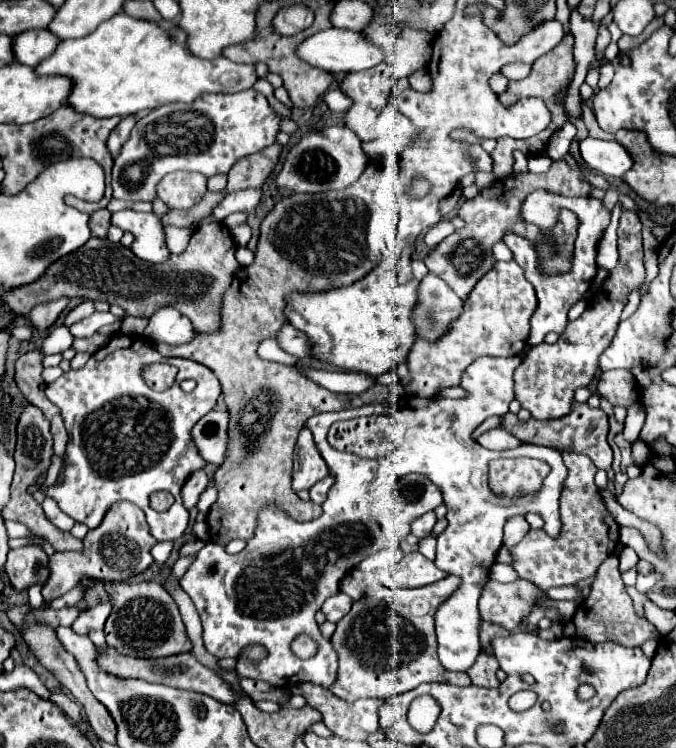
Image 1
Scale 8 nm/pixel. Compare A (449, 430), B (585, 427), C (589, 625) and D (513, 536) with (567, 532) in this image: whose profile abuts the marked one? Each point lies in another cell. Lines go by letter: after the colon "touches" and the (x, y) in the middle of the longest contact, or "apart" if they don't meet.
A: touches (559, 499)
B: touches (584, 455)
C: touches (603, 561)
D: touches (521, 539)

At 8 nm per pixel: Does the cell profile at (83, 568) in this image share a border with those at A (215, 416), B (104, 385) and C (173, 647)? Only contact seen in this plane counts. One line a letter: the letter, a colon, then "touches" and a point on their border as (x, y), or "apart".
A: apart
B: touches (139, 508)
C: touches (119, 582)

